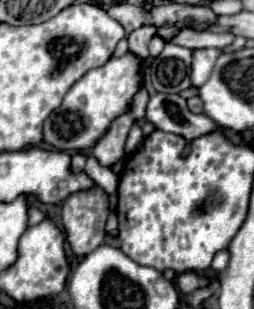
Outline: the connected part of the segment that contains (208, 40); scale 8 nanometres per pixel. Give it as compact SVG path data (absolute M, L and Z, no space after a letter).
M180 30L170 42L180 44L184 48L196 50L196 48L226 48L234 40L232 34L216 34L216 32L196 32L196 30Z

